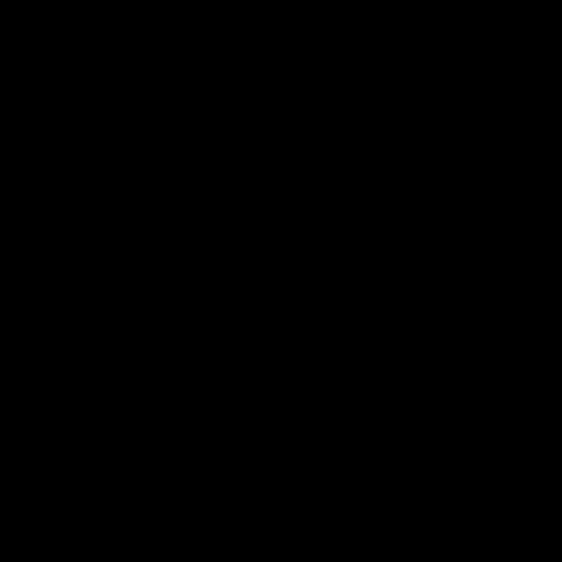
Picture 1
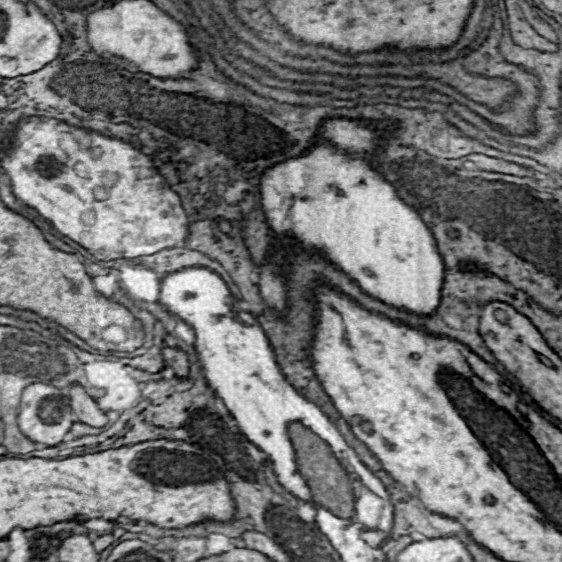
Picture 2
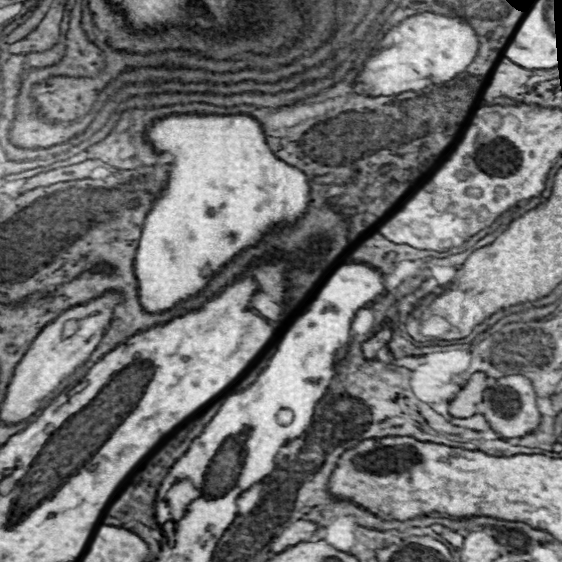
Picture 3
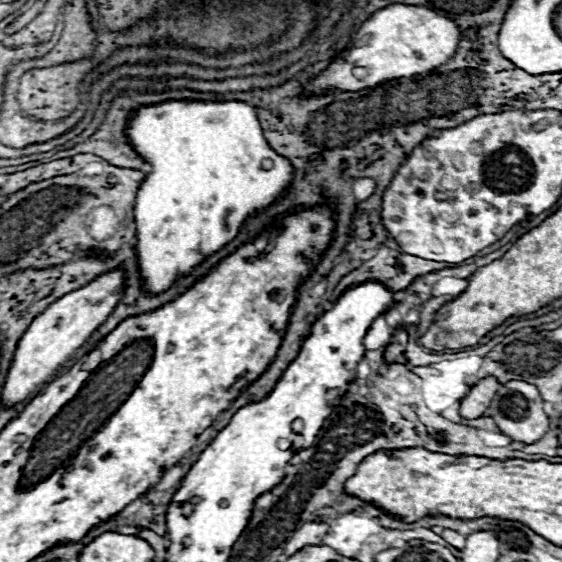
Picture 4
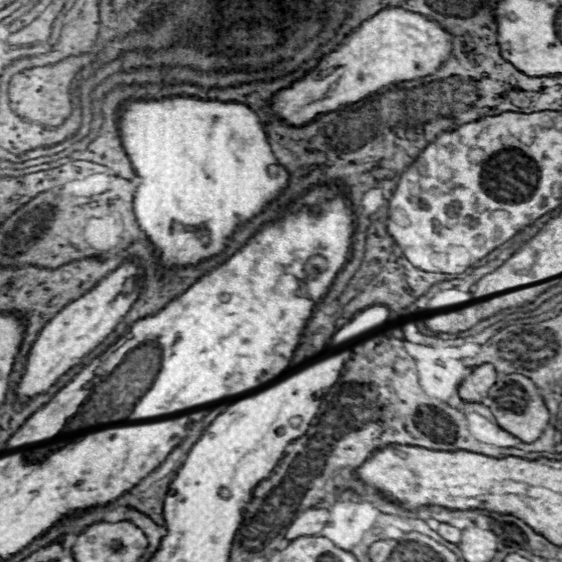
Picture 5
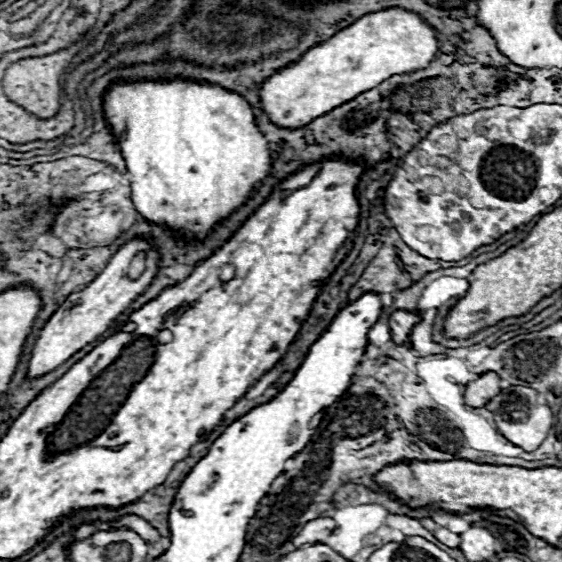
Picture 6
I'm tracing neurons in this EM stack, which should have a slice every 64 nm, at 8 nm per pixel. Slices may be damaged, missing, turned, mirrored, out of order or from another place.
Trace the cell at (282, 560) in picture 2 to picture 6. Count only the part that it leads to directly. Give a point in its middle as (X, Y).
(315, 532)

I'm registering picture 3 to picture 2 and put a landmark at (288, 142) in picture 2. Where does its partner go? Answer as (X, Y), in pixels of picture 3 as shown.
(282, 150)

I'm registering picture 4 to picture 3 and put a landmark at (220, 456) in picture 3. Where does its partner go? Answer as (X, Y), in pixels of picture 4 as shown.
(231, 465)

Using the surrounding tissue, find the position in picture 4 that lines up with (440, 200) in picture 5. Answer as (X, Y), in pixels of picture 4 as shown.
(437, 192)

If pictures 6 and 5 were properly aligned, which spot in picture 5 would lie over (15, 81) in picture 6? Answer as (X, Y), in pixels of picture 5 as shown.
(16, 85)

